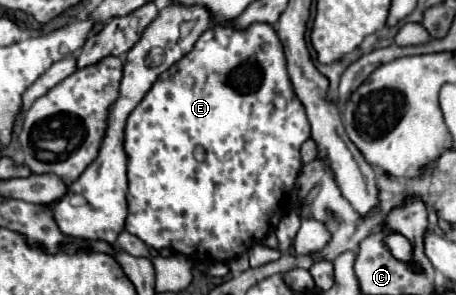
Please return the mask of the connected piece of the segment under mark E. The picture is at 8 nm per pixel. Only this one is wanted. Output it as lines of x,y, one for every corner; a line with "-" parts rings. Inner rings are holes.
257,22
257,24
251,24
247,30
233,30
231,26
217,26
217,28
205,30
205,32
199,36
199,40
195,42
193,50
191,50
187,56
183,56
179,62
175,62
167,72
163,72
163,74
157,78
157,82
151,86
151,90
145,94
145,98
137,104
137,108
129,114
129,120
127,120
127,126
125,126
125,154
127,154
127,174
129,174
129,192
127,192
129,214
127,214
125,230
131,232
131,234
135,234
135,236
139,236
147,246
151,246
151,248
155,248
155,250
169,248
169,250
175,252
175,254
183,254
183,256
189,258
189,260
201,260
201,262
205,262
205,264
209,264
209,262
229,262
229,260
233,260
235,256
245,254
251,246
255,246
255,244
251,244
251,242
261,242
269,232
273,232
273,230
277,228
279,220
287,214
287,200
293,200
293,198
291,198
291,196
293,196
293,190
295,190
293,186
295,186
295,180
297,180
299,170
301,170
299,148
301,148
301,144
303,144
309,136
311,136
309,120
307,120
307,114
305,114
305,108
303,108
301,100
295,96
295,92
293,92
293,88
291,88
291,80
289,80
289,76
287,76
287,62
285,62
285,56
283,56
283,46
281,46
281,42
279,42
279,36
277,36
275,28
273,28
271,24
261,24
261,22

